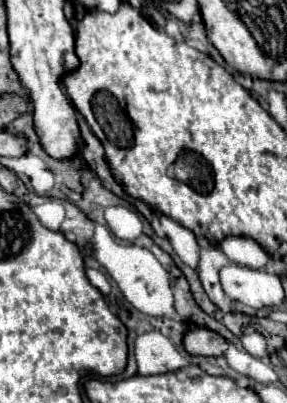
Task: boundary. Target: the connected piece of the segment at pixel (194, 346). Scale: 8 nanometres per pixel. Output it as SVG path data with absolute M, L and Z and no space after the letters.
M191 328L185 338L183 338L183 346L189 354L199 354L199 356L223 356L225 350L229 348L229 342L207 328Z

